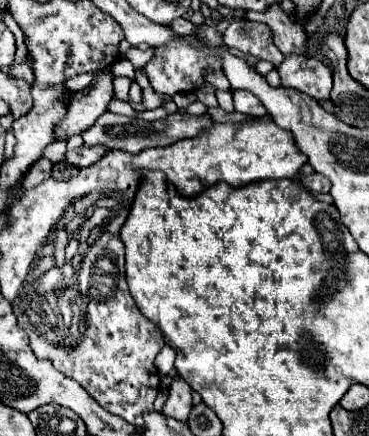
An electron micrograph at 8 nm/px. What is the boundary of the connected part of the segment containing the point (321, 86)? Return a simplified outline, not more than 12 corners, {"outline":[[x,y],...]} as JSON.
{"outline":[[285,55],[281,87],[329,99],[331,69],[319,59]]}

